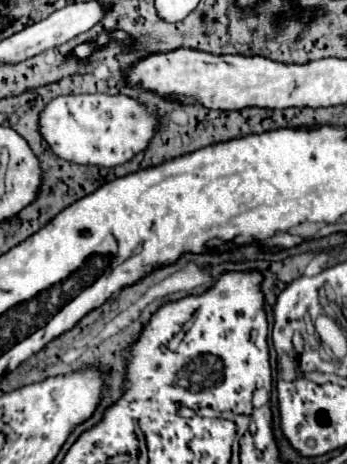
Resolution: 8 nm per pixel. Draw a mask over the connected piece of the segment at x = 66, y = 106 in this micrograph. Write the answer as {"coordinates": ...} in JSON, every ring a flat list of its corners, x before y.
{"coordinates":[[57,96,39,114,39,132,59,158,105,168,129,162,137,152,145,150,157,126,157,116,127,96]]}

